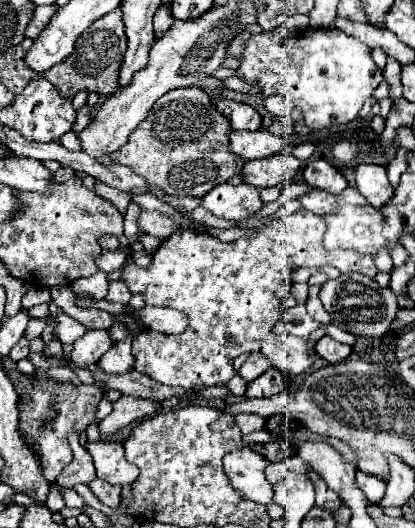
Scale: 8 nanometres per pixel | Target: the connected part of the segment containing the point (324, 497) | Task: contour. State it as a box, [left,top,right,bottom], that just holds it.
[306,467,338,511]

